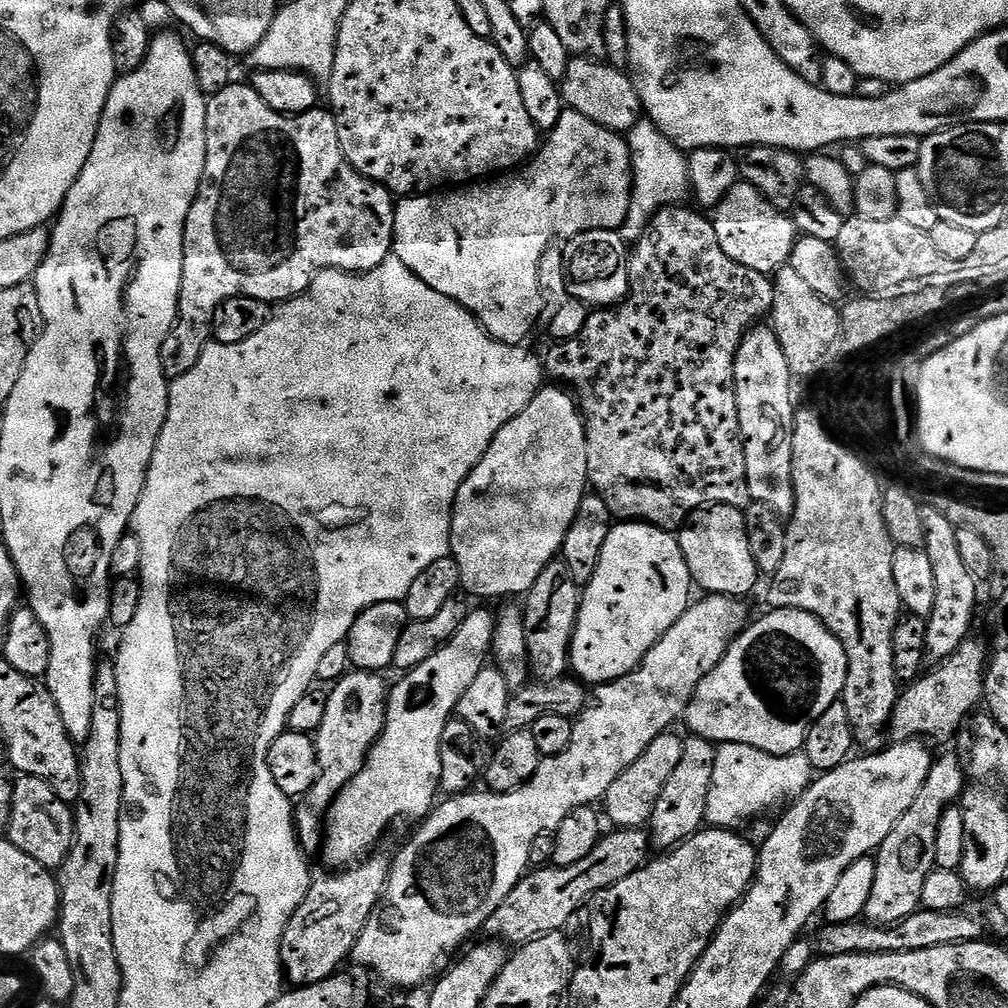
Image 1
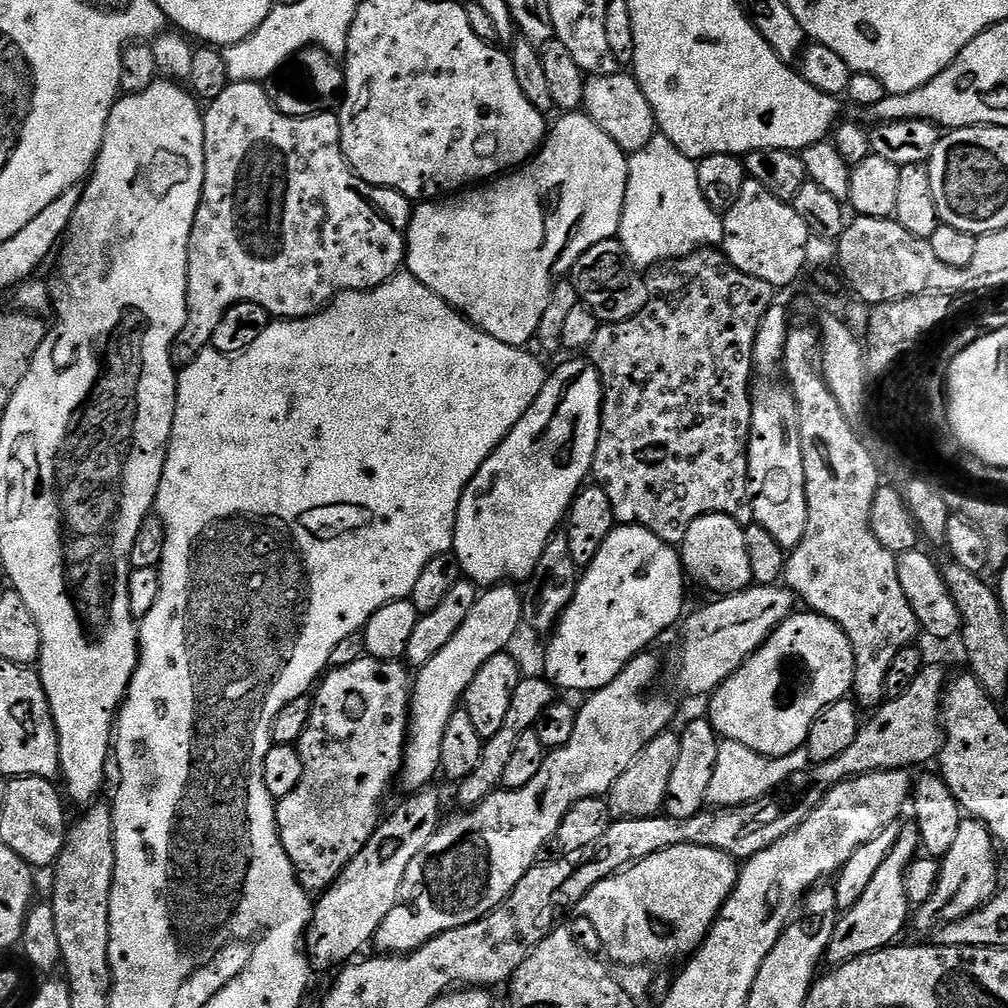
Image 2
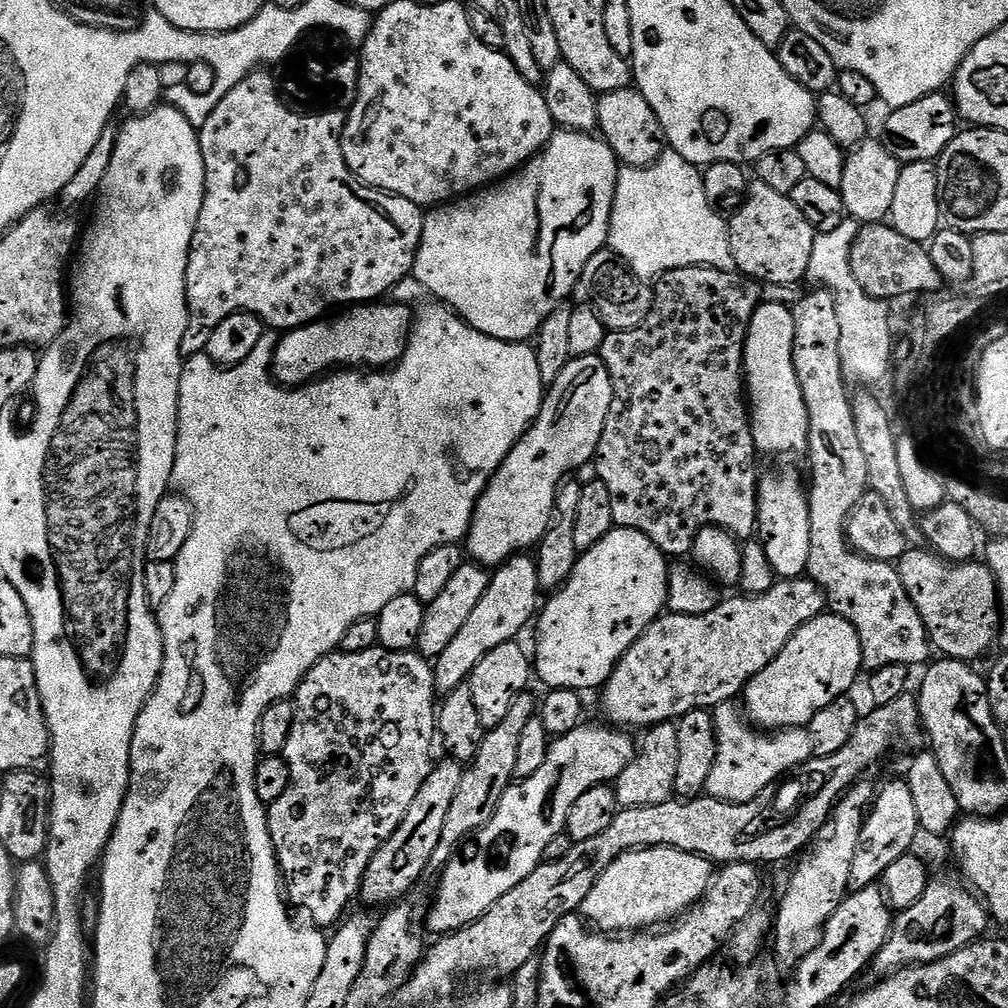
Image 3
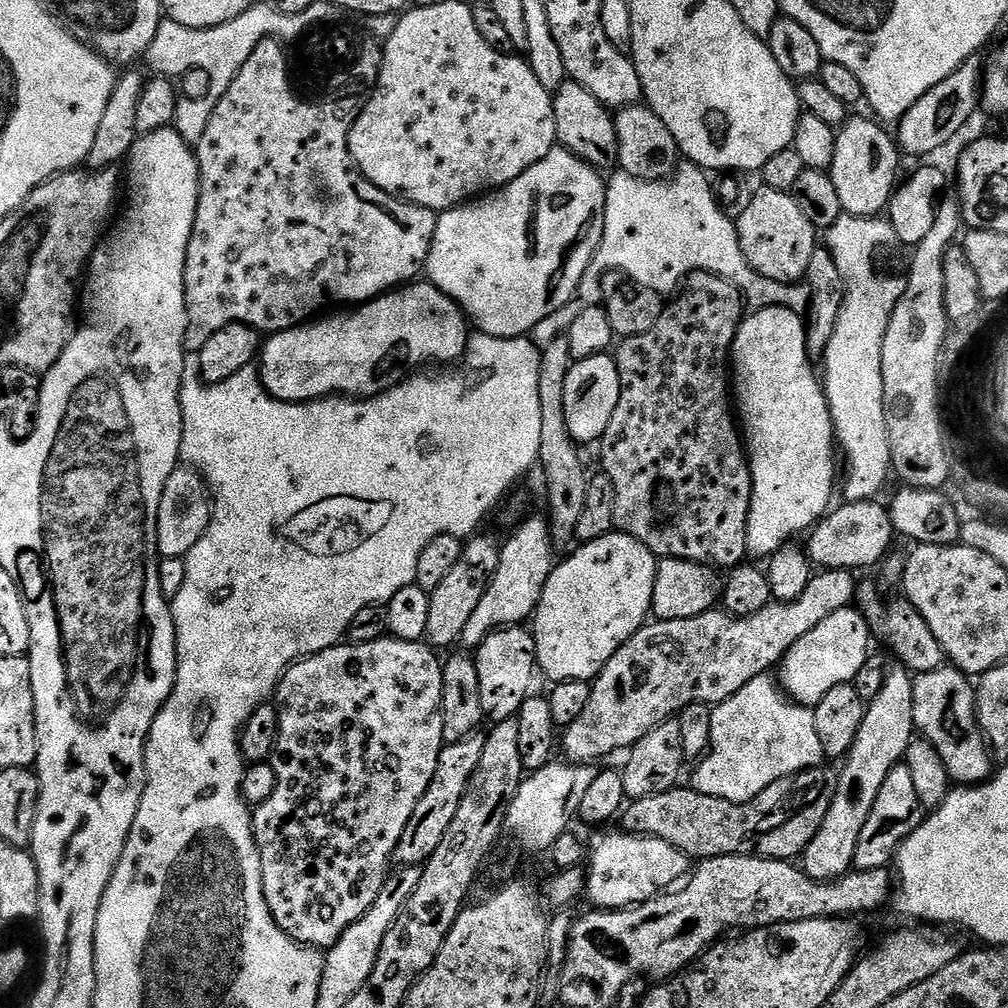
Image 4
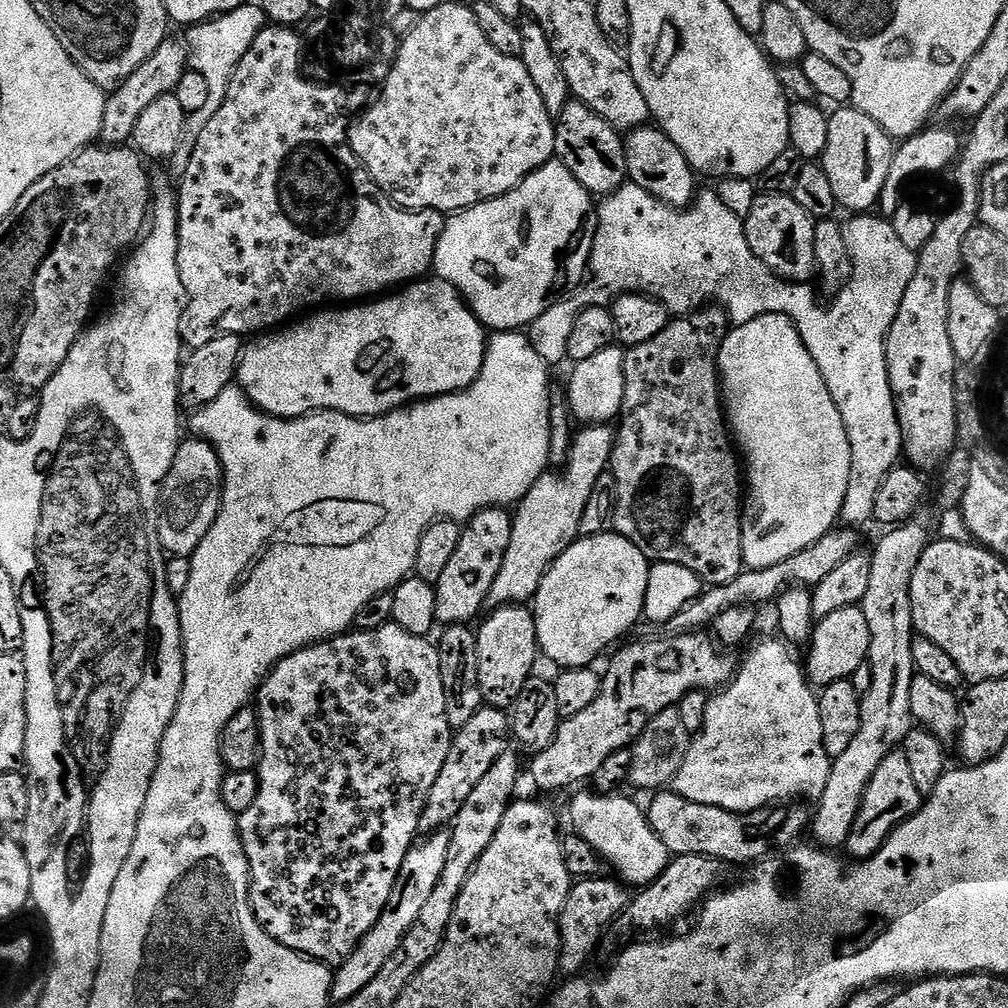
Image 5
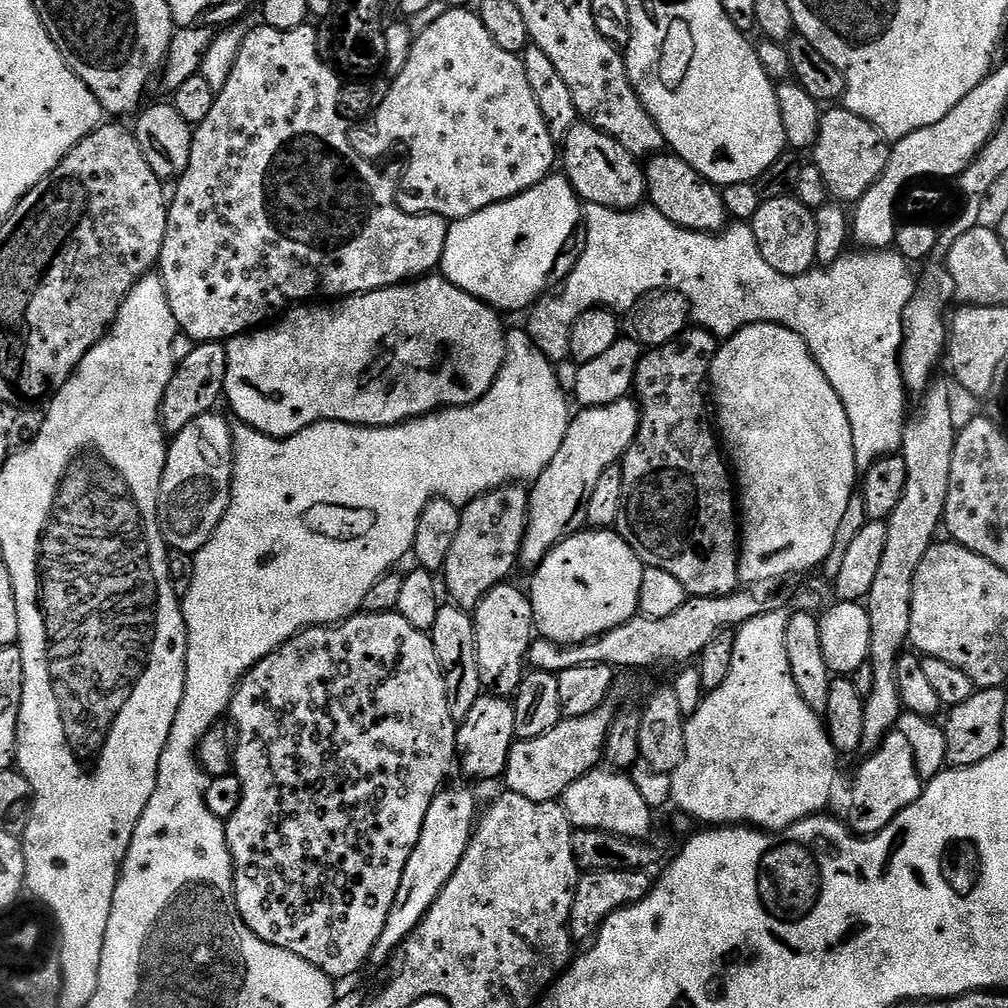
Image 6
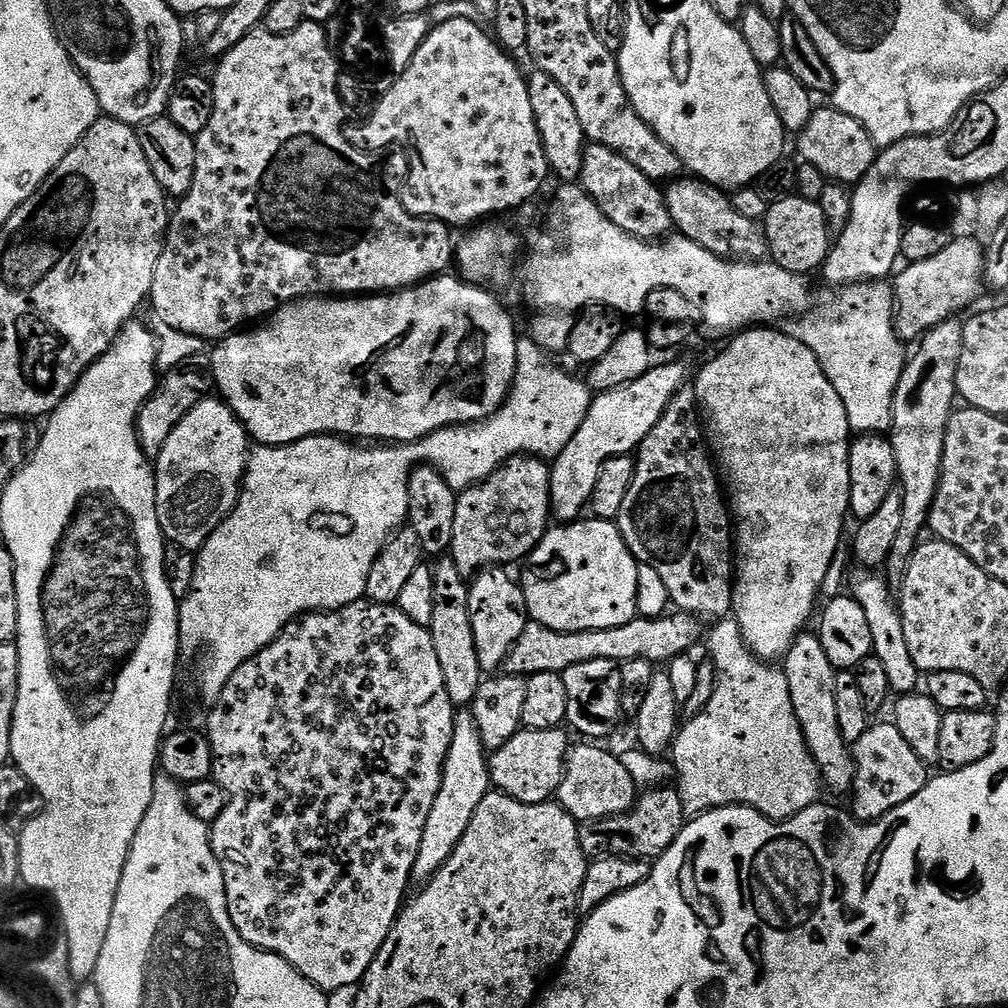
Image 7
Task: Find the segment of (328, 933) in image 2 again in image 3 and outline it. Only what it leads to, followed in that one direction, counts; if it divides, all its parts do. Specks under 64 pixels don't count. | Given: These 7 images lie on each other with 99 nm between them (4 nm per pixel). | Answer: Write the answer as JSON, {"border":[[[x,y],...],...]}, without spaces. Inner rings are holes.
{"border":[[[451,758],[433,763],[432,772],[422,782],[422,790],[414,802],[410,802],[410,810],[406,818],[390,834],[390,838],[376,851],[370,866],[364,875],[360,887],[359,899],[368,904],[384,904],[391,906],[403,901],[404,896],[420,880],[424,871],[429,871],[434,850],[438,850],[438,838],[442,838],[442,826],[446,822],[446,814],[450,811],[450,802],[454,802],[454,793],[462,782],[464,768]]]}

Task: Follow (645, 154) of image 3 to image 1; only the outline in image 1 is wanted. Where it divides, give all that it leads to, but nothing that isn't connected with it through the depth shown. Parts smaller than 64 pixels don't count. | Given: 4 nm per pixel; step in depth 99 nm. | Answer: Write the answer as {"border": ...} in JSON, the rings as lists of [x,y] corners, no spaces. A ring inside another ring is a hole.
{"border":[[[596,58],[572,59],[566,78],[560,84],[560,93],[571,111],[582,114],[582,118],[590,118],[590,122],[611,132],[626,134],[642,119],[638,90],[631,75]]]}

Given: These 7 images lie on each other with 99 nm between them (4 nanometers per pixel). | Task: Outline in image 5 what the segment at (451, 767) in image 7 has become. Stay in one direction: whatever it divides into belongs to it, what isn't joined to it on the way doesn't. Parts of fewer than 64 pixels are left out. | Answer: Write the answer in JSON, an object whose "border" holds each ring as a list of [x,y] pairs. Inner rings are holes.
{"border":[[[437,830],[412,845],[412,849],[406,854],[406,862],[402,862],[402,870],[398,870],[396,885],[390,894],[390,902],[386,902],[386,910],[360,939],[356,949],[346,959],[341,960],[335,969],[332,978],[333,1005],[339,1006],[344,1000],[354,998],[354,994],[358,994],[358,990],[362,990],[362,986],[366,986],[366,982],[370,982],[370,978],[374,978],[374,974],[382,970],[386,958],[390,958],[390,954],[398,950],[406,930],[414,926],[423,904],[430,898],[434,886],[438,886],[438,878],[442,876],[442,869],[446,866],[446,850],[450,850],[450,838],[444,830]]]}

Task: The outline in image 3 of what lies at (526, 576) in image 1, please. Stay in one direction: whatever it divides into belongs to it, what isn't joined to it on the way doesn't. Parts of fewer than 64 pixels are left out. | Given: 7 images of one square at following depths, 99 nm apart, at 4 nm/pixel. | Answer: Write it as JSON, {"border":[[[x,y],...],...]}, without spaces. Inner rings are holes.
{"border":[[[599,355],[577,356],[558,374],[558,378],[544,393],[538,418],[522,434],[522,438],[512,447],[510,454],[498,466],[498,470],[488,480],[486,490],[478,498],[472,521],[466,537],[466,552],[475,563],[485,566],[505,564],[511,556],[518,556],[535,549],[546,526],[550,526],[550,514],[554,508],[554,498],[560,485],[569,479],[571,472],[579,470],[583,464],[593,463],[602,430],[606,426],[606,414],[610,414],[612,383],[606,366]]]}

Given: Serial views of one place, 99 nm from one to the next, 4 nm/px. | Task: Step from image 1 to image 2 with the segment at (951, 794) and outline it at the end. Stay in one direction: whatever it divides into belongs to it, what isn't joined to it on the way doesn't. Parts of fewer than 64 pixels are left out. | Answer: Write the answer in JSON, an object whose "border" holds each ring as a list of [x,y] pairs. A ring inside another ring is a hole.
{"border":[[[912,822],[906,826],[903,825],[898,834],[898,842],[894,842],[894,850],[886,854],[886,862],[882,862],[882,867],[874,873],[870,887],[862,893],[862,898],[858,898],[858,902],[854,902],[854,906],[850,906],[837,919],[826,953],[829,965],[845,964],[862,954],[870,954],[895,945],[901,939],[899,938],[900,931],[907,924],[909,927],[910,924],[910,901],[906,890],[906,874],[909,866],[918,859],[921,852],[919,829]]]}

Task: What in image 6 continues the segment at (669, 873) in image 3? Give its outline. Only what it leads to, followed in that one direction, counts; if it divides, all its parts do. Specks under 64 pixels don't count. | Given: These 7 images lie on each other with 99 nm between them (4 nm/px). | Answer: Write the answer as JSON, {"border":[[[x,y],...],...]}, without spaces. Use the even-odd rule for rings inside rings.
{"border":[[[597,766],[582,778],[578,778],[578,782],[571,784],[564,792],[562,803],[573,829],[596,828],[600,832],[613,832],[615,836],[624,836],[627,840],[643,841],[647,837],[644,835],[652,828],[652,808],[648,805],[647,798],[640,793],[639,786],[628,776],[631,775],[608,766]]]}

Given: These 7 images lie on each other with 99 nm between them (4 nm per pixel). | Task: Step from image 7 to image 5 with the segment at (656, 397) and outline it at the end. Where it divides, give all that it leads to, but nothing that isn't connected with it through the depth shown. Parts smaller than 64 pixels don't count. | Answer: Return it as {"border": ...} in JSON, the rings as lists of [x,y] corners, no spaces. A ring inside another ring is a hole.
{"border":[[[608,424],[581,427],[572,437],[567,464],[559,470],[543,472],[538,482],[534,482],[530,491],[515,505],[510,546],[502,560],[502,570],[498,570],[494,586],[490,586],[489,609],[503,608],[506,604],[527,605],[535,597],[542,578],[554,561],[580,536],[586,502],[590,502],[598,478],[609,471],[615,441],[615,431]]]}

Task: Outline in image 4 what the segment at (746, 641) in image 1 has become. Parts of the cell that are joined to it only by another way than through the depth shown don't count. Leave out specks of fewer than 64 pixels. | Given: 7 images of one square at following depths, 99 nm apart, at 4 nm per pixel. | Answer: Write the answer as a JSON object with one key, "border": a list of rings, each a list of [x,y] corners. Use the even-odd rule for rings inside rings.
{"border":[[[855,607],[838,610],[838,614],[830,614],[826,622],[814,626],[810,634],[798,638],[794,646],[784,655],[778,665],[778,683],[794,704],[815,706],[826,698],[834,686],[851,684],[855,681],[858,670],[868,661],[868,636],[870,640],[870,625],[864,619],[864,613]]]}

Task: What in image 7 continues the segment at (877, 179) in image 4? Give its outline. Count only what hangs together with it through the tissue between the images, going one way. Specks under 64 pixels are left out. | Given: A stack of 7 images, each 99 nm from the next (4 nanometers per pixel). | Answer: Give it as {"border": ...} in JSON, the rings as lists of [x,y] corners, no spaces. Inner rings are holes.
{"border":[[[834,106],[828,108],[817,107],[813,111],[810,122],[800,133],[796,148],[800,151],[800,160],[810,166],[818,166],[822,170],[825,181],[835,182],[845,186],[855,186],[870,170],[870,166],[877,158],[876,144],[866,134],[862,122],[850,118],[850,114],[842,114]]]}

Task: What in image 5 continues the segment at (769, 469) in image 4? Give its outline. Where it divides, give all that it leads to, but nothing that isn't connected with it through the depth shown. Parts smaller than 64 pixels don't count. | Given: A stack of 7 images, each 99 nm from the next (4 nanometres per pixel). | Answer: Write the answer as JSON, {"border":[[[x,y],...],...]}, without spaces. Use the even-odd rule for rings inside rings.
{"border":[[[766,314],[745,324],[735,325],[722,342],[722,350],[718,354],[716,365],[720,367],[720,391],[726,423],[734,437],[735,447],[742,457],[743,467],[746,469],[746,495],[741,513],[743,560],[747,569],[765,569],[767,566],[777,565],[778,562],[786,562],[786,558],[806,550],[806,546],[818,542],[818,538],[822,538],[837,527],[842,510],[842,498],[846,498],[846,485],[850,482],[850,438],[846,438],[846,426],[842,422],[842,414],[838,414],[838,406],[834,406],[834,398],[830,398],[830,390],[818,366],[814,358],[810,358],[810,350],[806,350],[790,318],[778,314]]]}

